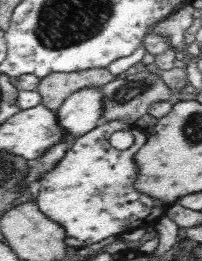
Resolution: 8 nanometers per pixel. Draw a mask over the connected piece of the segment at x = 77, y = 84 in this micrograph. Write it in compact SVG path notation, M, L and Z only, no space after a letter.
M92 67L78 72L50 73L41 78L36 90L41 95L41 104L57 111L70 94L92 85L101 87L114 80L115 76L106 67Z

